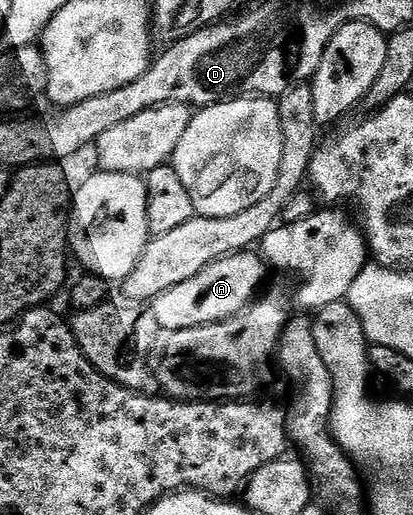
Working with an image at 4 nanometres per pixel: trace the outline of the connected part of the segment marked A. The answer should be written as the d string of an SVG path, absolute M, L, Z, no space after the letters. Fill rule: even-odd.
M250 249L217 260L188 281L160 293L152 302L153 322L157 326L159 323L166 333L173 333L230 319L254 302L266 271L268 267L261 254Z

